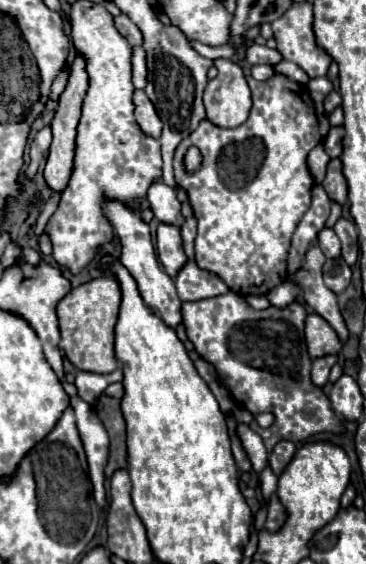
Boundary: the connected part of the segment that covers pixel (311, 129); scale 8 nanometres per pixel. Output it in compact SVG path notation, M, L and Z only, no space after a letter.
M274 74L266 82L256 82L252 76L248 76L248 86L252 90L254 100L248 120L236 128L220 128L208 120L202 120L200 126L188 136L190 144L196 146L202 154L200 170L188 172L184 168L186 140L182 140L174 154L174 176L176 186L186 190L194 216L198 220L196 264L202 270L220 276L228 284L228 288L240 296L250 294L262 296L268 294L278 284L282 284L288 276L286 256L290 238L300 218L310 206L310 190L314 184L306 168L306 156L318 144L320 136L318 136L314 102L304 84Z

